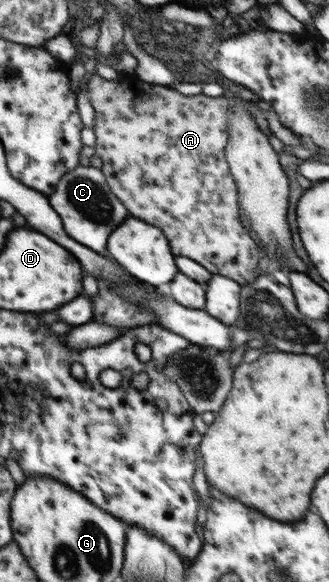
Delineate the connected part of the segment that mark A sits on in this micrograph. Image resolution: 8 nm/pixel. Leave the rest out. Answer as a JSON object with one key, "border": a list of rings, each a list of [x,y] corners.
{"border":[[[93,74],[86,86],[79,90],[89,95],[95,109],[92,129],[97,137],[95,154],[103,161],[101,171],[129,214],[149,224],[157,224],[169,238],[175,256],[196,260],[214,275],[226,276],[241,286],[255,282],[260,275],[260,247],[239,220],[235,179],[225,158],[228,102],[221,97],[209,98],[203,93],[183,96],[171,86],[149,84],[135,74],[122,75],[117,80]]]}

